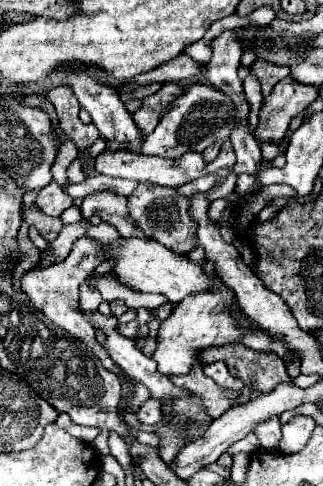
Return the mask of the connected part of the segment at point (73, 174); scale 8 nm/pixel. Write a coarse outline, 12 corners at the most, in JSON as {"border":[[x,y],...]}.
{"border":[[76,158],[67,168],[72,183],[81,183],[85,176],[81,161]]}

